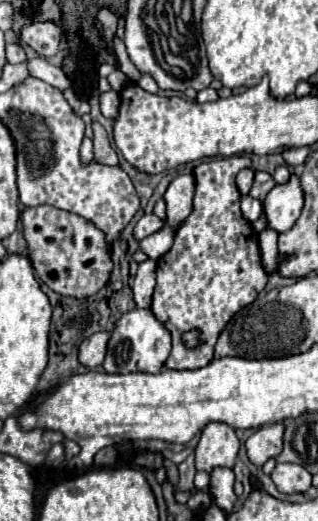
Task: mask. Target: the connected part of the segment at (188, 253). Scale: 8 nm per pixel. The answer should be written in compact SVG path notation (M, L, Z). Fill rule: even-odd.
M243 155L227 157L227 159L213 159L195 167L197 189L193 197L193 211L175 229L173 247L157 261L157 285L153 293L151 311L157 317L157 321L161 321L173 335L173 351L169 359L165 361L167 369L199 369L199 367L209 365L213 359L213 347L223 327L231 321L231 317L237 311L253 303L267 283L267 273L263 271L263 265L261 265L257 231L243 217L241 207L239 207L241 193L235 185L235 175L245 167L251 167L251 161L249 157L243 157ZM189 329L201 329L203 347L197 347L197 349L183 347L181 335Z

